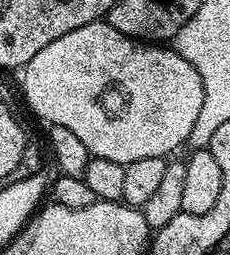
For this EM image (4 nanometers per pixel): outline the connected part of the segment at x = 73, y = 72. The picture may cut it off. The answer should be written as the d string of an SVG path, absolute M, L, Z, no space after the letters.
M106 20L90 22L73 32L65 32L65 36L61 36L61 40L53 40L53 44L45 44L45 48L41 48L41 52L37 52L37 56L33 56L33 60L29 60L27 65L22 67L22 74L23 98L27 101L28 108L37 117L44 118L51 126L69 128L69 132L75 133L81 139L81 144L85 144L85 148L91 153L92 158L117 160L124 164L133 160L142 160L144 156L167 158L174 155L171 153L179 145L182 147L186 143L187 137L193 132L193 124L197 121L197 115L201 112L201 100L203 99L201 76L197 76L197 68L193 68L193 64L189 64L189 60L185 60L177 51L166 45L152 44L125 36L121 32L117 32L117 28L113 28Z

